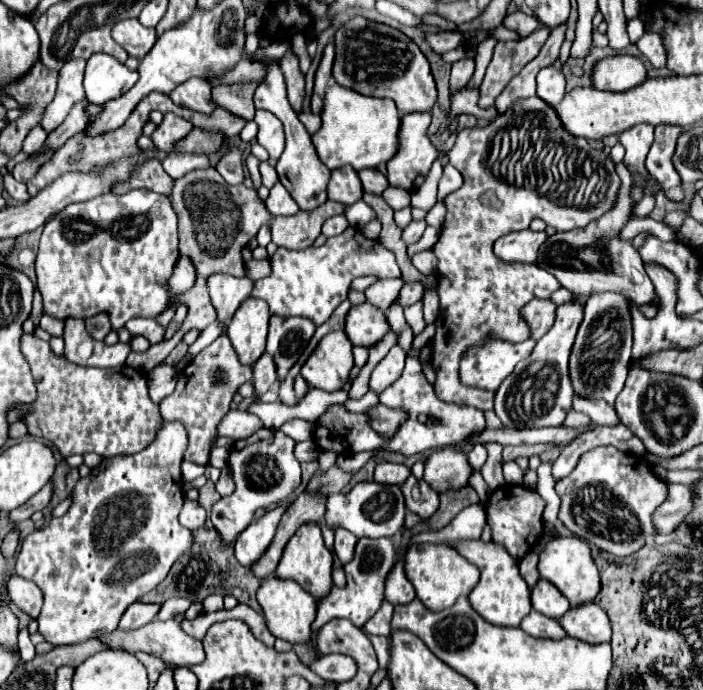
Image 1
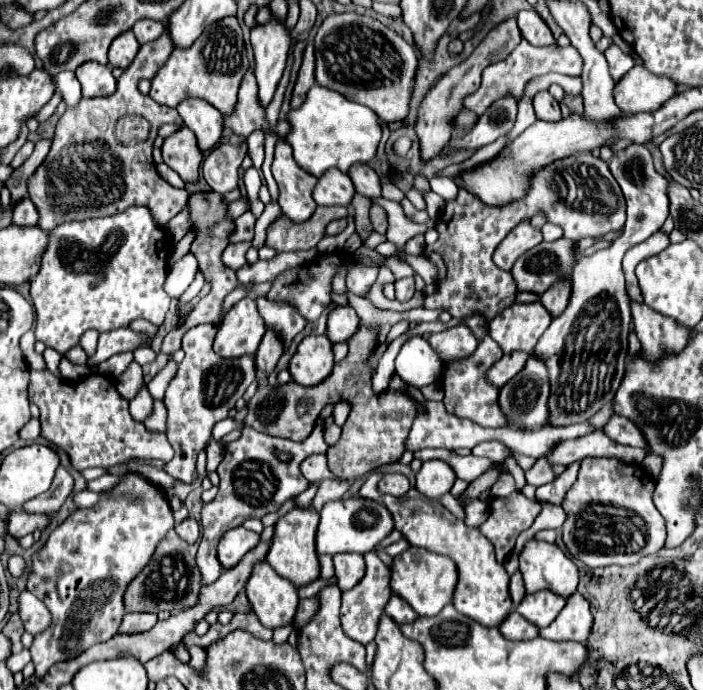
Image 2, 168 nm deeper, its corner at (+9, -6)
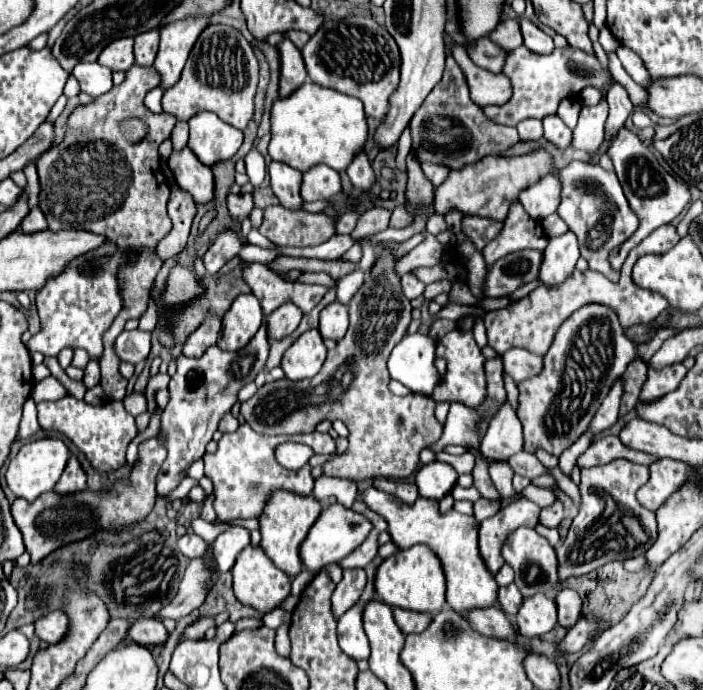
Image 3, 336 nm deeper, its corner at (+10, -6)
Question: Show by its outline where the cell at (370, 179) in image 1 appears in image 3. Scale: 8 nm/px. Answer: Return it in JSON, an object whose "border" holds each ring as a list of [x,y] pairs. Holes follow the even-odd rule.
{"border":[[[360,151],[360,153],[356,155],[356,159],[352,159],[352,163],[350,163],[350,167],[346,169],[346,173],[348,173],[352,185],[354,185],[356,189],[362,189],[362,191],[368,191],[370,185],[374,183],[374,179],[376,179],[376,177],[374,177],[374,171],[372,171],[372,167],[370,167],[370,161],[368,161],[368,157],[366,157],[364,151]]]}

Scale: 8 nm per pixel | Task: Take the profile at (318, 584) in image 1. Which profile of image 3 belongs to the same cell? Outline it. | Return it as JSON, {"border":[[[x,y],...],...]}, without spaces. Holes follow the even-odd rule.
{"border":[[[278,489],[278,491],[272,491],[270,499],[266,501],[266,507],[262,509],[262,515],[258,517],[260,533],[262,533],[260,547],[274,561],[274,565],[278,569],[282,569],[284,573],[288,573],[290,577],[296,577],[302,571],[302,561],[300,561],[298,547],[300,547],[302,539],[306,539],[314,521],[320,517],[320,511],[322,511],[322,505],[320,505],[318,499],[302,497],[294,491]]]}

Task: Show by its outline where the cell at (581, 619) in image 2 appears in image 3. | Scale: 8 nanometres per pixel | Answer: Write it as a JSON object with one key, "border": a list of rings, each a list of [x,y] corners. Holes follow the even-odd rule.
{"border":[[[558,589],[558,595],[554,595],[554,603],[558,607],[558,623],[562,627],[572,627],[580,615],[582,615],[582,601],[580,595],[574,589]]]}

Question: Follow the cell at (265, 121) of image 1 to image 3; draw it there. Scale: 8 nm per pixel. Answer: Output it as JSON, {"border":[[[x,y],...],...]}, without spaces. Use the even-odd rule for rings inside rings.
{"border":[[[252,149],[252,151],[244,157],[244,161],[246,161],[246,175],[250,177],[250,183],[252,183],[254,187],[260,187],[262,181],[264,181],[264,177],[266,177],[264,157],[260,155],[260,151]]]}

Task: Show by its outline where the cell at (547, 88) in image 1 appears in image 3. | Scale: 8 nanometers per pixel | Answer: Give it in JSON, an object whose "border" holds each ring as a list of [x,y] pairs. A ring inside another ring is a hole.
{"border":[[[550,115],[544,119],[544,139],[564,151],[572,143],[572,131],[558,115]]]}

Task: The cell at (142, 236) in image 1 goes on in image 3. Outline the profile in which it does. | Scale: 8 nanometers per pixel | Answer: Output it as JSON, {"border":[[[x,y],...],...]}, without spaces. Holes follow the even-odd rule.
{"border":[[[106,241],[96,251],[74,259],[70,267],[50,279],[35,298],[35,306],[42,331],[28,341],[30,351],[40,351],[44,357],[56,357],[64,347],[86,349],[90,359],[100,359],[102,355],[102,333],[112,325],[114,317],[122,309],[122,299],[118,295],[118,267],[128,255],[120,253],[112,241]]]}

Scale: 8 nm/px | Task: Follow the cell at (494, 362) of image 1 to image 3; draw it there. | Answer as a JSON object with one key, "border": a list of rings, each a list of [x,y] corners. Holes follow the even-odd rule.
{"border":[[[510,349],[502,355],[502,361],[504,361],[504,371],[508,375],[512,375],[516,383],[538,375],[544,367],[542,357],[526,351],[526,349]]]}

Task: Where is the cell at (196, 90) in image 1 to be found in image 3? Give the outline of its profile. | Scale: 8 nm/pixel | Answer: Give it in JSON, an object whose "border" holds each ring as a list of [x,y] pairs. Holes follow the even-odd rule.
{"border":[[[198,113],[188,121],[188,125],[188,147],[206,167],[234,157],[244,141],[244,133],[240,129],[222,123],[222,119],[218,119],[214,113]]]}

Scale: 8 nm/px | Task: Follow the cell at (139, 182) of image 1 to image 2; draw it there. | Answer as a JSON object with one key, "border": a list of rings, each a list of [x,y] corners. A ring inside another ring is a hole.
{"border":[[[165,29],[161,39],[141,45],[135,61],[119,77],[117,91],[113,95],[81,99],[75,109],[67,109],[63,113],[57,123],[49,155],[27,183],[29,199],[39,211],[39,227],[43,231],[51,231],[63,221],[115,215],[131,205],[149,207],[155,221],[165,227],[169,219],[173,219],[187,205],[187,189],[175,189],[165,183],[157,175],[155,163],[151,159],[151,147],[153,139],[157,137],[157,127],[163,123],[183,123],[183,119],[175,109],[155,103],[149,95],[143,95],[137,89],[137,81],[143,77],[151,79],[167,61],[171,51],[171,39],[167,39]],[[125,115],[143,115],[151,123],[149,137],[137,147],[125,147],[117,143],[115,123]]]}

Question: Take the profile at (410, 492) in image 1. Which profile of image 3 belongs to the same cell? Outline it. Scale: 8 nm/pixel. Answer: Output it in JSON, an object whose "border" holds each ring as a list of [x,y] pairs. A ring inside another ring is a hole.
{"border":[[[376,487],[364,489],[360,493],[360,499],[368,509],[386,519],[388,533],[398,549],[408,549],[416,543],[422,543],[436,553],[436,557],[442,563],[442,571],[446,575],[446,603],[454,611],[462,613],[468,609],[490,607],[496,603],[498,585],[478,553],[478,523],[474,517],[456,513],[454,509],[440,513],[438,501],[422,497],[418,497],[414,505],[406,505],[398,497],[392,497],[390,493],[384,493]]]}

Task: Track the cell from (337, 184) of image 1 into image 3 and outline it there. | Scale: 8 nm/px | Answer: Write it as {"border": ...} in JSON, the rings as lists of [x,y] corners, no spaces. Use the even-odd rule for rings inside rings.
{"border":[[[312,167],[304,173],[302,181],[302,199],[304,201],[318,201],[318,199],[330,199],[342,191],[340,187],[340,175],[338,171],[330,167]]]}

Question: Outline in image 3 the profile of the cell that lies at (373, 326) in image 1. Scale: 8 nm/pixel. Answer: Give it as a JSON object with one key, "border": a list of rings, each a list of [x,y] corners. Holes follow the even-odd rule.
{"border":[[[334,301],[320,311],[320,333],[324,339],[342,339],[348,329],[348,307]]]}

